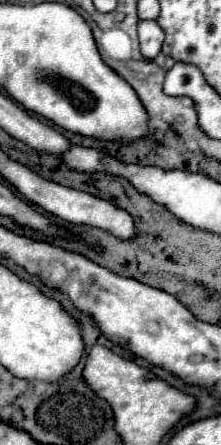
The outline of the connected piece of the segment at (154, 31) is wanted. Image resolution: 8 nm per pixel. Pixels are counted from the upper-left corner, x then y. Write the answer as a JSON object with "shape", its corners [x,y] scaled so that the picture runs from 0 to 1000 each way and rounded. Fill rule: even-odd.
{"shape":[[[688,45],[624,49],[624,81],[633,81],[633,117],[661,135],[697,135],[742,99],[733,63]]]}

